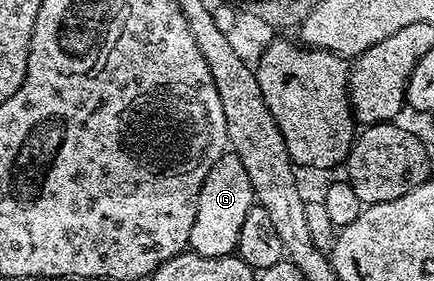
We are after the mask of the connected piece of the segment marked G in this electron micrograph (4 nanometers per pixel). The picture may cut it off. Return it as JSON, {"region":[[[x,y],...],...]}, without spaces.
{"region":[[[230,150],[223,153],[213,170],[205,174],[201,194],[197,198],[197,218],[193,218],[193,230],[189,230],[190,251],[205,258],[230,256],[238,249],[241,226],[245,223],[245,214],[256,207],[253,186],[249,183],[249,174],[237,154]]]}

